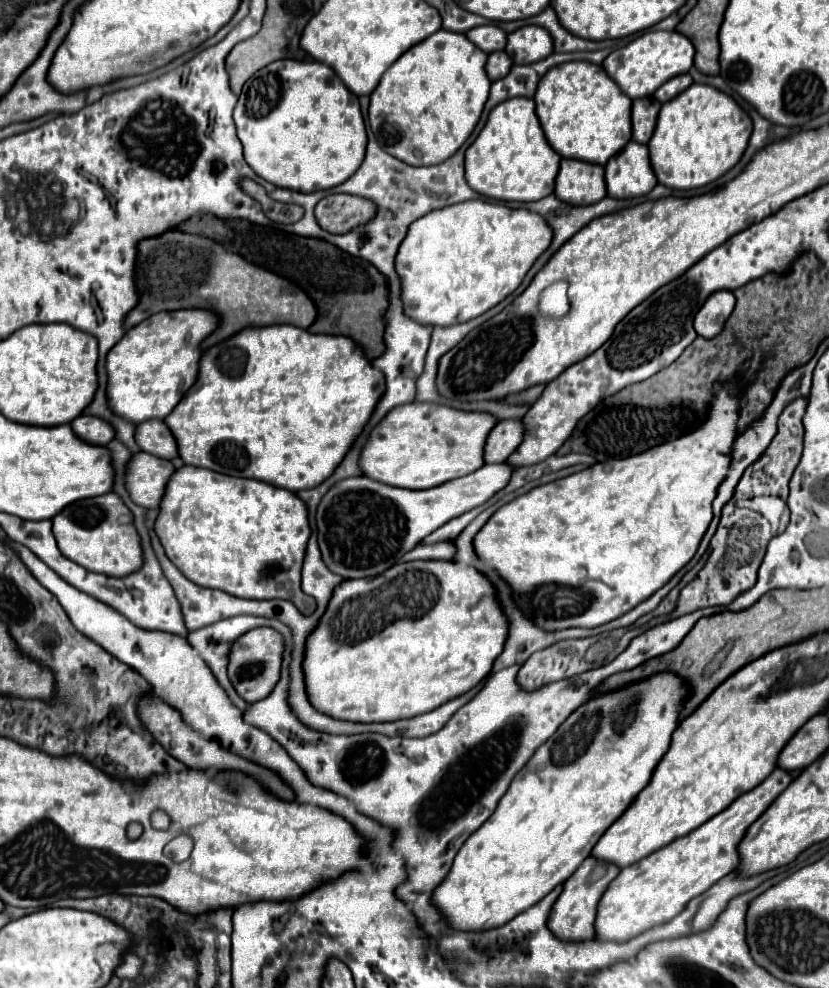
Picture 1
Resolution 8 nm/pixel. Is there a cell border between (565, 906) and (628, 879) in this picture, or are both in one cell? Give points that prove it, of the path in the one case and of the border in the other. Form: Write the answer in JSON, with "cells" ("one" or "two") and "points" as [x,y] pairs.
{"cells":"two","points":[[596,936],[595,922],[598,905],[610,883],[617,879],[621,868]]}

